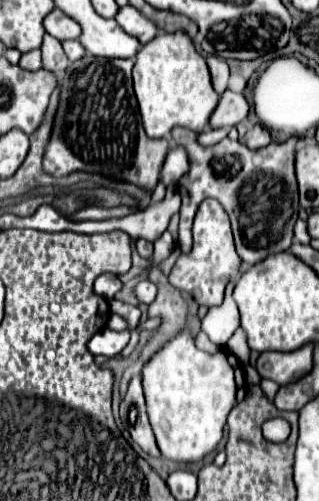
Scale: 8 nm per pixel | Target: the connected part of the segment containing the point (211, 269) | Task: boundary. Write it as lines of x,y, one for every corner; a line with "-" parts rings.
204,199
198,207
198,213
194,217
194,227
192,227
192,237
194,245
190,253
180,253
176,259
168,281
182,291
188,291
198,305
220,305
224,299
224,289
230,283
232,277
238,275
238,271
244,269
242,259
236,253
234,239
232,239
232,229
226,211
220,207
216,199

